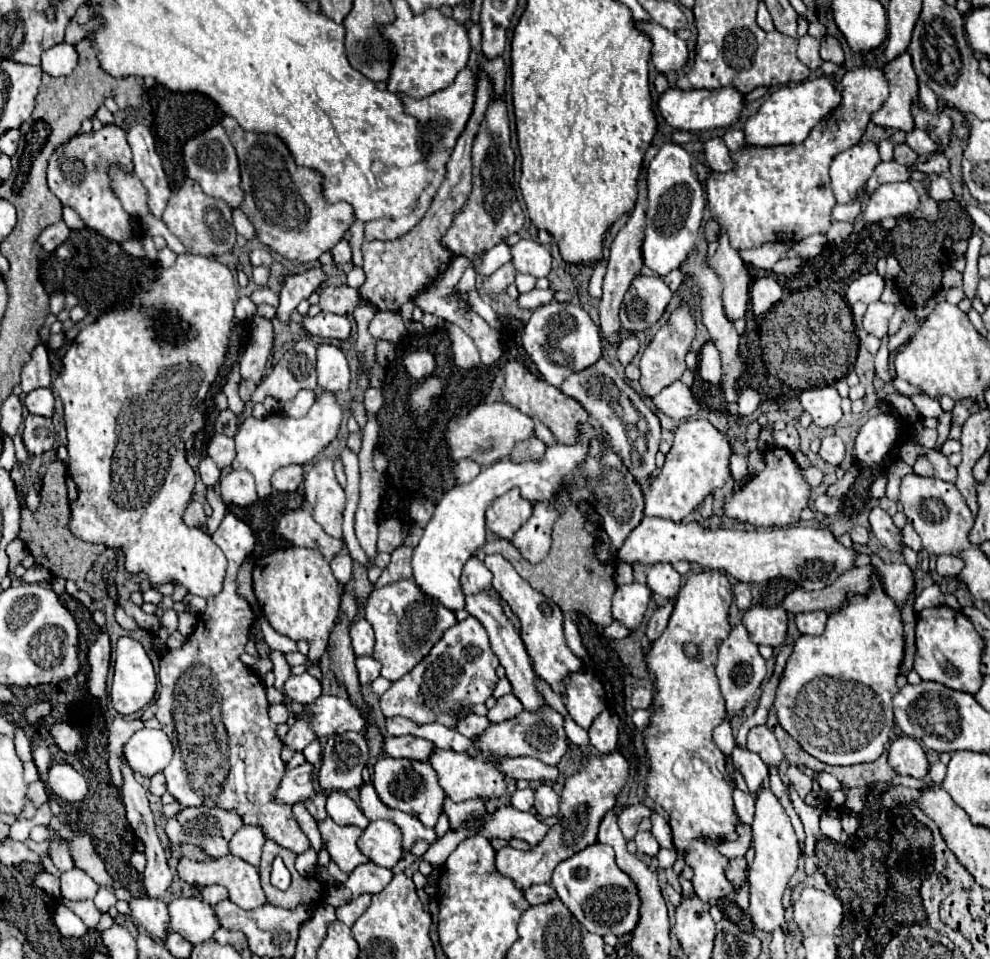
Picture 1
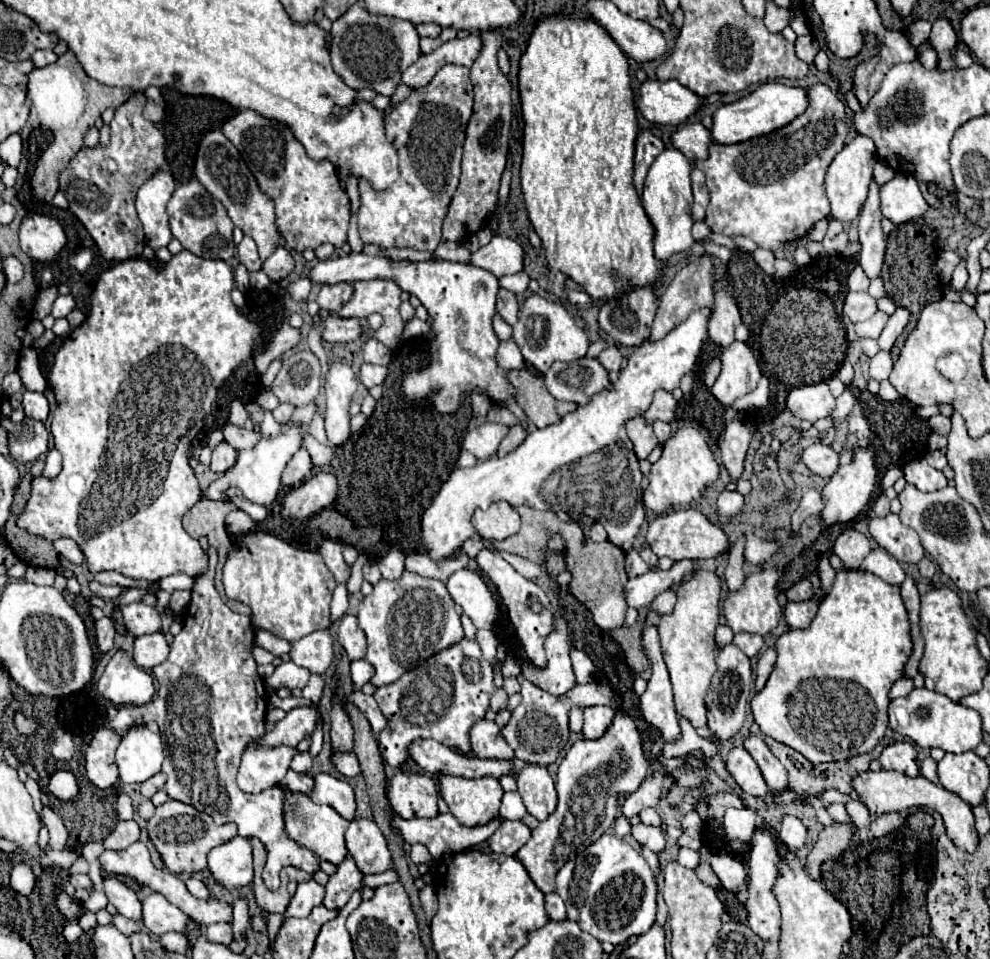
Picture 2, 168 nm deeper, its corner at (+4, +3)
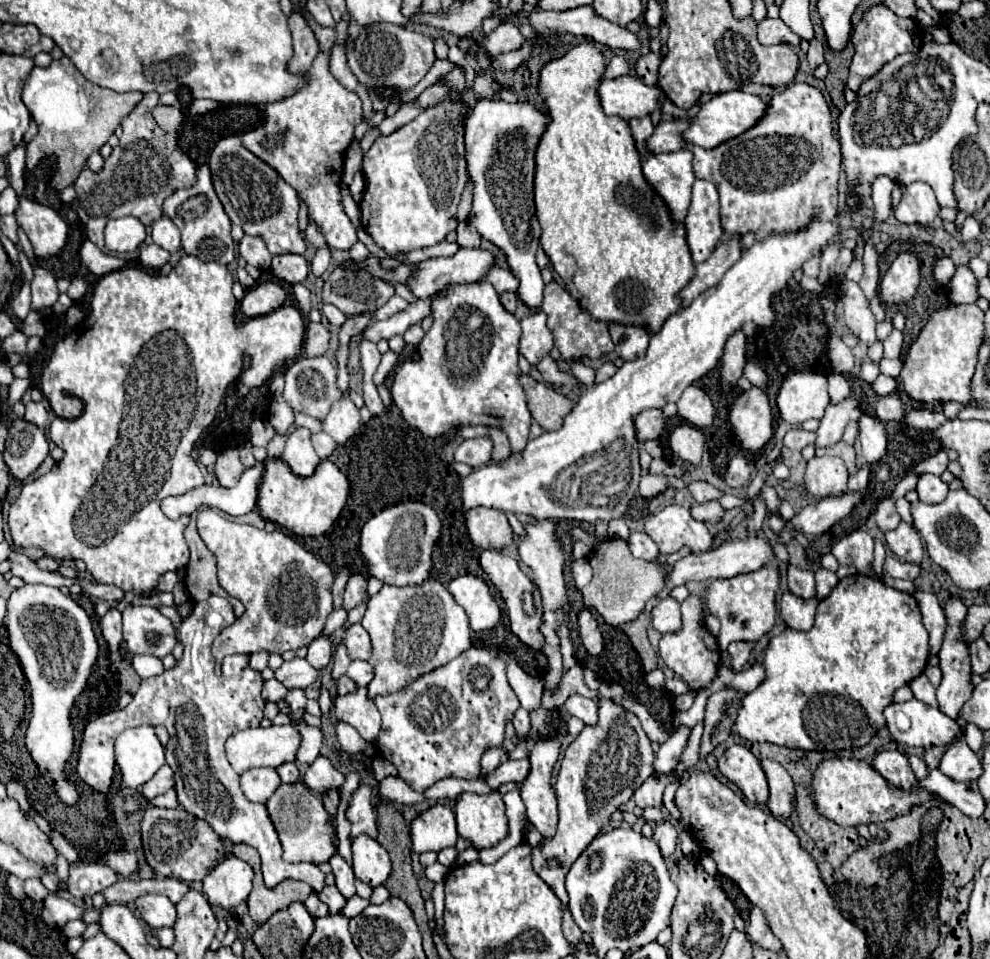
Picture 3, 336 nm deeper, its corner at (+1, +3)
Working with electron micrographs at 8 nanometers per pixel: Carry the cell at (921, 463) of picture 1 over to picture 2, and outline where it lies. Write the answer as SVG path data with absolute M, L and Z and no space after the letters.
M914 460L914 462L906 464L904 466L904 474L906 474L906 482L916 486L922 492L942 490L948 484L946 476L940 470L932 468L926 460Z

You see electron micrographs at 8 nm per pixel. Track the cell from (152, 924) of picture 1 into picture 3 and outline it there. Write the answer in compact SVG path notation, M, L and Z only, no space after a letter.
M81 864L73 866L69 872L69 892L75 898L83 896L93 896L101 892L107 886L113 886L117 882L117 874L101 864Z

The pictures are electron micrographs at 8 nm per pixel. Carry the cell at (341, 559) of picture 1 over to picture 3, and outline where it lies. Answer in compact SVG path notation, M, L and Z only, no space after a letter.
M319 636L317 640L313 640L313 644L307 646L307 662L317 670L325 668L331 656L333 656L333 640L329 636Z

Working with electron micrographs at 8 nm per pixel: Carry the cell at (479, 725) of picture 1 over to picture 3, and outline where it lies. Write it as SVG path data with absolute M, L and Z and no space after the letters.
M497 746L497 748L487 748L483 760L481 760L481 776L489 774L491 770L495 770L501 762L505 762L509 758L507 750L503 746Z

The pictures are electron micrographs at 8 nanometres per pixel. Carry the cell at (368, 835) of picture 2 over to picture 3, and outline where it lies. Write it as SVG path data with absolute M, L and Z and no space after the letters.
M357 836L351 842L353 846L353 872L355 878L369 886L383 884L391 874L391 860L385 848L371 836Z

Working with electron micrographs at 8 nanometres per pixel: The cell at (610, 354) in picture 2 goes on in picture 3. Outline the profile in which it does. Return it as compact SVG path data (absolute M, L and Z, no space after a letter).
M605 362L605 364L601 364L601 366L597 368L597 376L595 376L595 382L599 384L599 382L603 382L603 380L611 378L615 372L617 372L617 366L615 366L613 362Z

